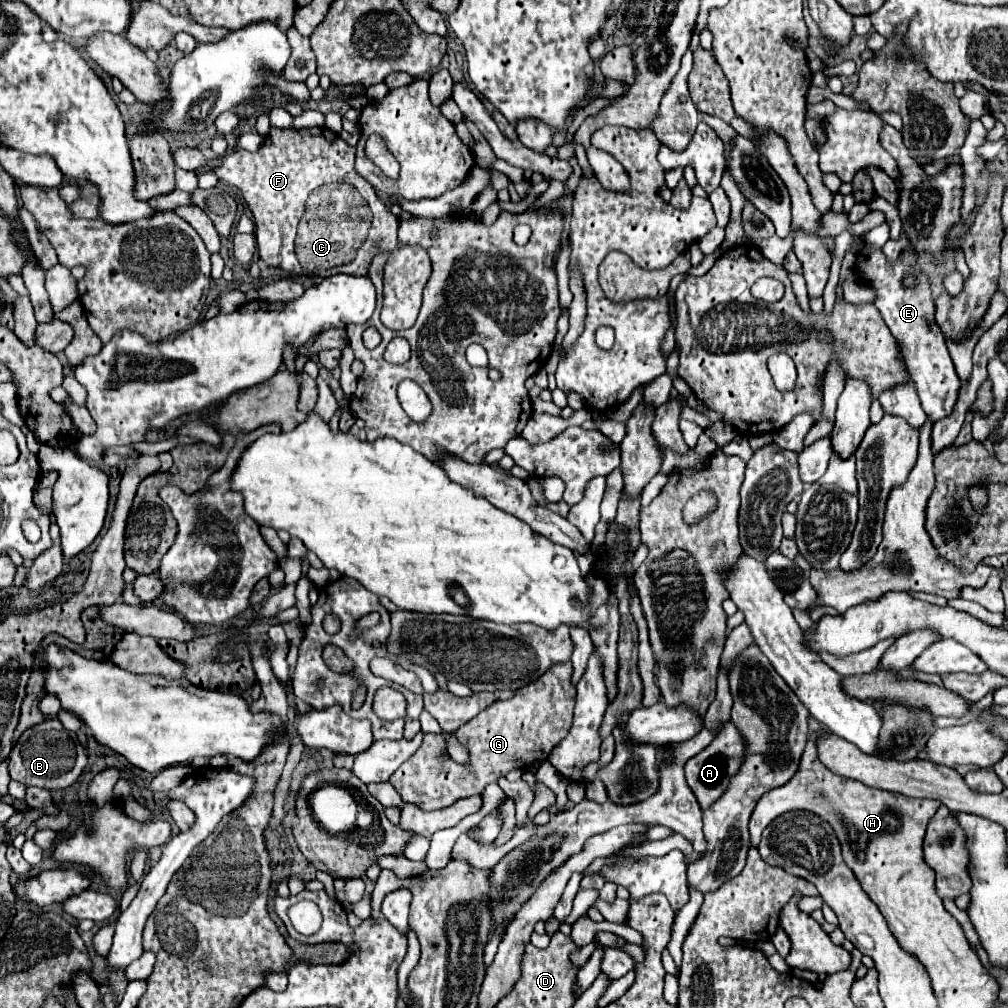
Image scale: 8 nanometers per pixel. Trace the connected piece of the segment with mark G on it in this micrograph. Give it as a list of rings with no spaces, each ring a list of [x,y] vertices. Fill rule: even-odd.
[[[570,661],[552,665],[540,679],[532,681],[532,685],[526,685],[526,687],[518,689],[512,699],[494,701],[490,707],[486,707],[474,719],[470,719],[468,723],[458,727],[454,731],[454,735],[468,749],[470,759],[468,759],[466,765],[460,765],[458,761],[454,761],[448,755],[444,733],[426,733],[424,743],[420,745],[420,749],[408,761],[404,761],[398,767],[398,771],[394,771],[390,775],[388,781],[400,793],[404,803],[412,803],[412,805],[416,805],[424,811],[434,811],[434,809],[450,807],[452,803],[456,803],[462,797],[480,795],[488,783],[496,783],[498,777],[506,777],[510,771],[516,771],[520,767],[528,769],[534,763],[546,761],[550,751],[566,737],[566,733],[572,725],[572,709],[574,709],[574,703],[576,703],[576,685],[572,683],[572,671],[574,669],[572,669]]]

